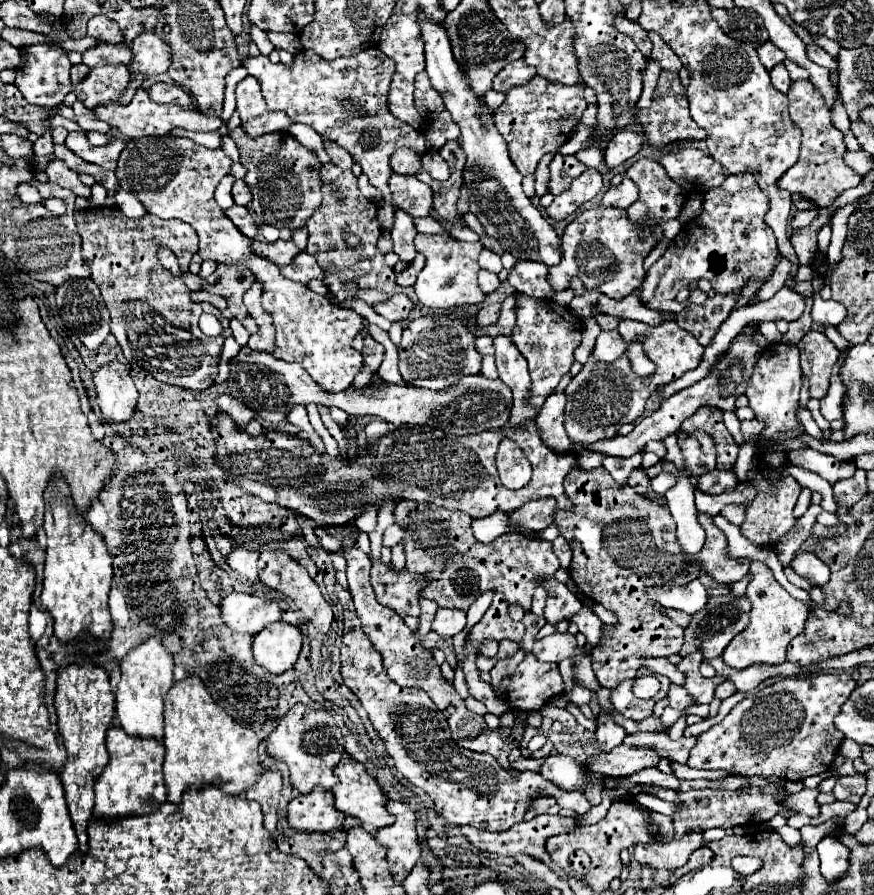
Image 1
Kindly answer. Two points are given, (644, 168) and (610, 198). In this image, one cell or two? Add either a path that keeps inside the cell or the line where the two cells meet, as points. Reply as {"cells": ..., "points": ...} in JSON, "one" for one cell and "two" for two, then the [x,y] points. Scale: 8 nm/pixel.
{"cells":"two","points":[[625,175],[628,178],[630,178],[630,180],[634,181],[634,184],[638,186],[639,190],[638,199],[628,209],[625,209]]}

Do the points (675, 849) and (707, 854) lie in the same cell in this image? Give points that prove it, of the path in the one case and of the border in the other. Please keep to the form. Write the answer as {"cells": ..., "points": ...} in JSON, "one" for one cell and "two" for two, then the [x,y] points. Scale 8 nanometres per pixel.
{"cells":"two","points":[[675,869],[684,866],[692,852],[701,848],[702,845]]}

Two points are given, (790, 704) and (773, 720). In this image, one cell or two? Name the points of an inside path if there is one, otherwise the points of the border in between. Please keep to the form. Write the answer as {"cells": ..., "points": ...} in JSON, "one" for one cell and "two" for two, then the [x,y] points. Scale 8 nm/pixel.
{"cells":"one","points":[[782,713]]}

